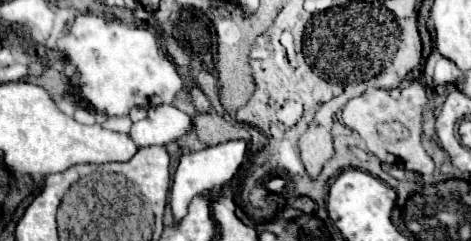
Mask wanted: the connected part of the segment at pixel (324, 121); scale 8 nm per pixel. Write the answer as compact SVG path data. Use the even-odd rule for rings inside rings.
M368 82L356 84L346 84L344 93L340 96L322 104L320 110L316 112L312 124L308 130L300 136L300 158L302 164L308 172L310 178L316 178L322 170L322 166L334 156L334 146L332 146L332 120L336 110L342 109L345 104L352 98L358 97L367 89Z

